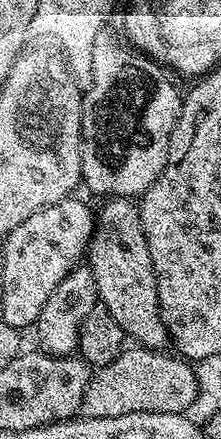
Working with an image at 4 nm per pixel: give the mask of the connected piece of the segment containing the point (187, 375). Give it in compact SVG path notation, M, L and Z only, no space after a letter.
M136 345L126 346L121 355L115 357L115 361L92 372L87 393L81 402L84 418L123 417L127 413L185 413L196 399L196 370L184 358L176 358L172 359L165 351L152 351Z

